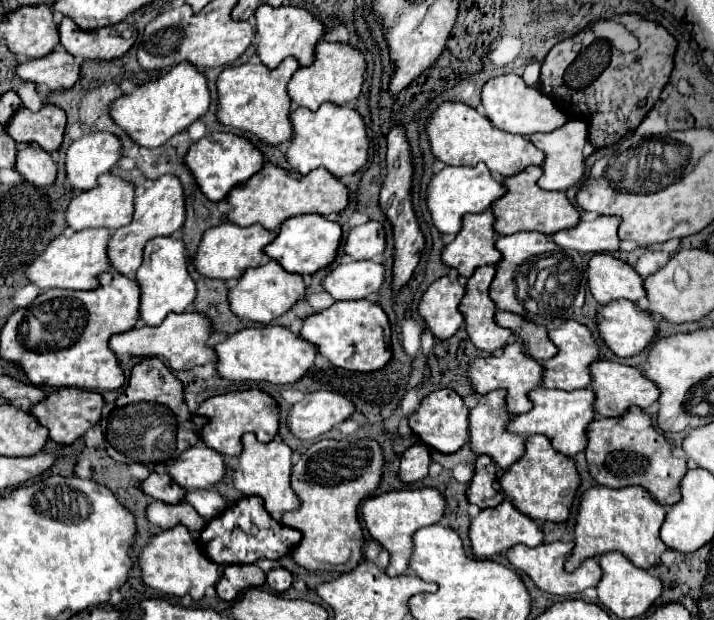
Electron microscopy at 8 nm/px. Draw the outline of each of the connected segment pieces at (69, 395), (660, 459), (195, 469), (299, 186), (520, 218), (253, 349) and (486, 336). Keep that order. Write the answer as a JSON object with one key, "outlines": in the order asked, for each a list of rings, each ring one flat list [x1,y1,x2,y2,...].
{"outlines":[[[61,388,57,392,47,394,45,400,33,404,29,414,33,414,39,420,39,424,49,430,49,440,57,444,73,444,77,438,81,438,91,426,95,426,101,420,101,406,103,406,103,396,97,392]],[[633,406,633,408,629,408,627,412,625,412,625,416,619,416,619,418,595,418,593,420,593,424,589,424,587,426,587,448,585,448,585,456,587,456,587,464,589,464,589,468,595,464,597,466,597,470,591,470,591,472,595,472,593,474,593,478,597,480,597,484,605,484,605,486,609,486,609,488,625,488,625,486,641,486,641,488,645,488,661,506,671,506,673,502,677,502,677,496,679,496,679,492,677,492,677,480,681,480,681,476,683,476,683,472,687,470,687,460,681,460,681,458,673,458,671,456,671,448,673,448,673,444,669,442,669,440,665,440,665,436,661,434,661,432,657,432,655,428,653,428,653,424,651,424,651,416,647,416,641,408,637,408,637,406]],[[195,444,171,458,165,464,165,472,177,482,185,492,197,488,213,488,225,476,225,456,213,452,205,444]],[[267,164,263,166,255,176,245,180,243,184,237,184,231,188,229,196,225,198,233,210,227,214,227,220,239,226,251,226,251,224,261,224,263,228,275,232,283,220,297,216,297,214,337,214,347,206,349,200,349,190,329,172,323,168,317,168,309,172,307,176,301,176,299,172,293,170,283,170,279,166]],[[529,166,521,170,517,176,509,176,503,180,505,194,501,200,495,200,491,212,495,216,493,228,497,234,515,234,521,230,537,230,543,234,553,234,565,228,571,228,579,220,577,208,567,200,563,192,547,192,537,188,537,180,541,176,541,166]],[[263,326,263,328,243,328,229,336,225,342,215,346,217,354,217,374,225,380,255,380,255,382,271,382,271,384,293,384,301,380,301,376,313,366,317,356,317,348,313,344,301,340,299,334,293,334,285,326]],[[483,266,473,272,465,284,465,296,459,312,465,318,465,330,471,342,483,352,499,352,513,334,495,324,495,304,489,300,489,282,493,280,493,266]]]}

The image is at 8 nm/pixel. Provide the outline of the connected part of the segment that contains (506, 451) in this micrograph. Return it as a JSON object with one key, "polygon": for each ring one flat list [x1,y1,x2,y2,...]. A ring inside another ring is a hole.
{"polygon":[[491,390,487,392,485,396,479,398,477,406,471,408,469,412,469,448,475,452,475,454,487,454,487,456,493,456,493,462,497,464,499,470,507,470,513,462,517,462,523,454,523,436,517,436,517,434,509,434,505,430,505,424,507,420,511,418,505,408,501,408,505,400,505,392,501,390]]}

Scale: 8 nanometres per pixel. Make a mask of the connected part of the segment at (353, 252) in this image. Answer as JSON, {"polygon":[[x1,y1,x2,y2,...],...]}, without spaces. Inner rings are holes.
{"polygon":[[367,222,349,230,343,252,353,260,371,260,385,250,385,230,379,222]]}

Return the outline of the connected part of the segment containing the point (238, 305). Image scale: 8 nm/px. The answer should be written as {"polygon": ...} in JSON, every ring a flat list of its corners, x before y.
{"polygon":[[267,262,257,268,247,268,245,274,237,280,237,284,229,290,229,308,241,320,253,320,261,324,269,324,273,318,285,314,301,296,305,294,303,278,291,272,285,272,277,262]]}

